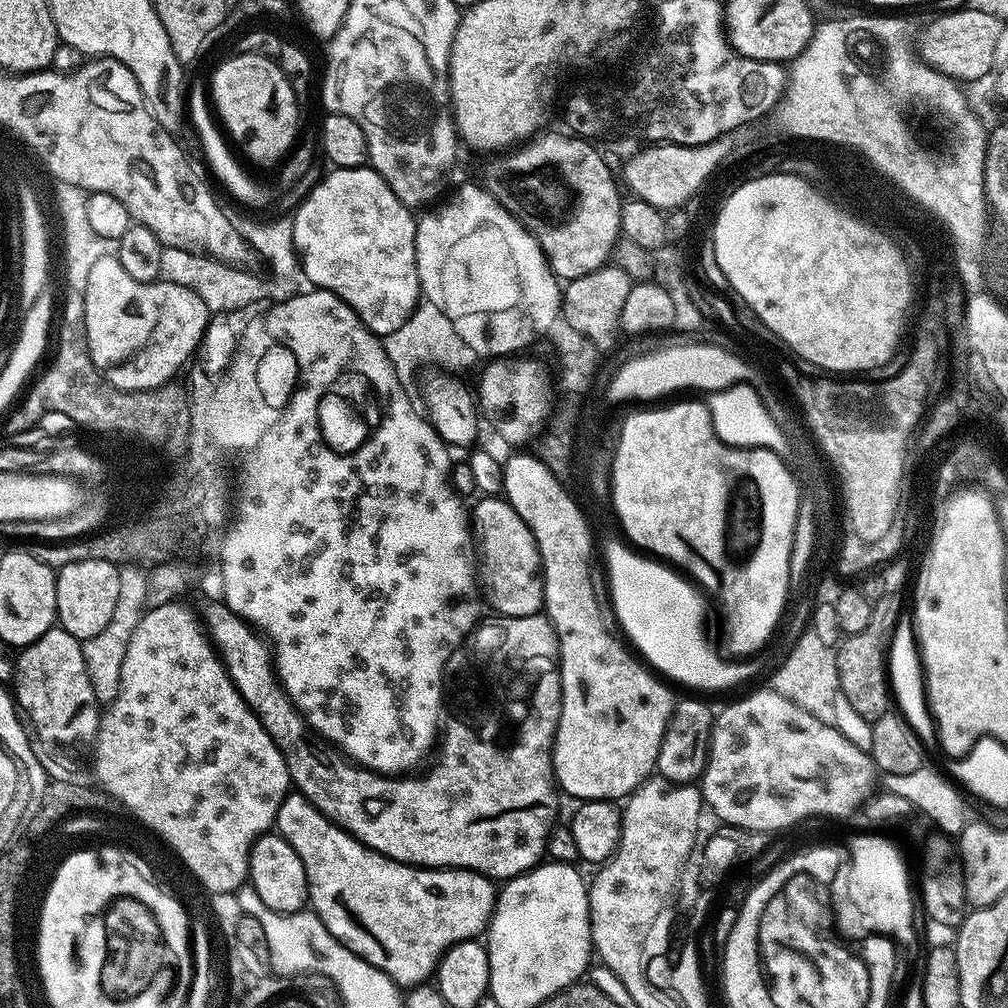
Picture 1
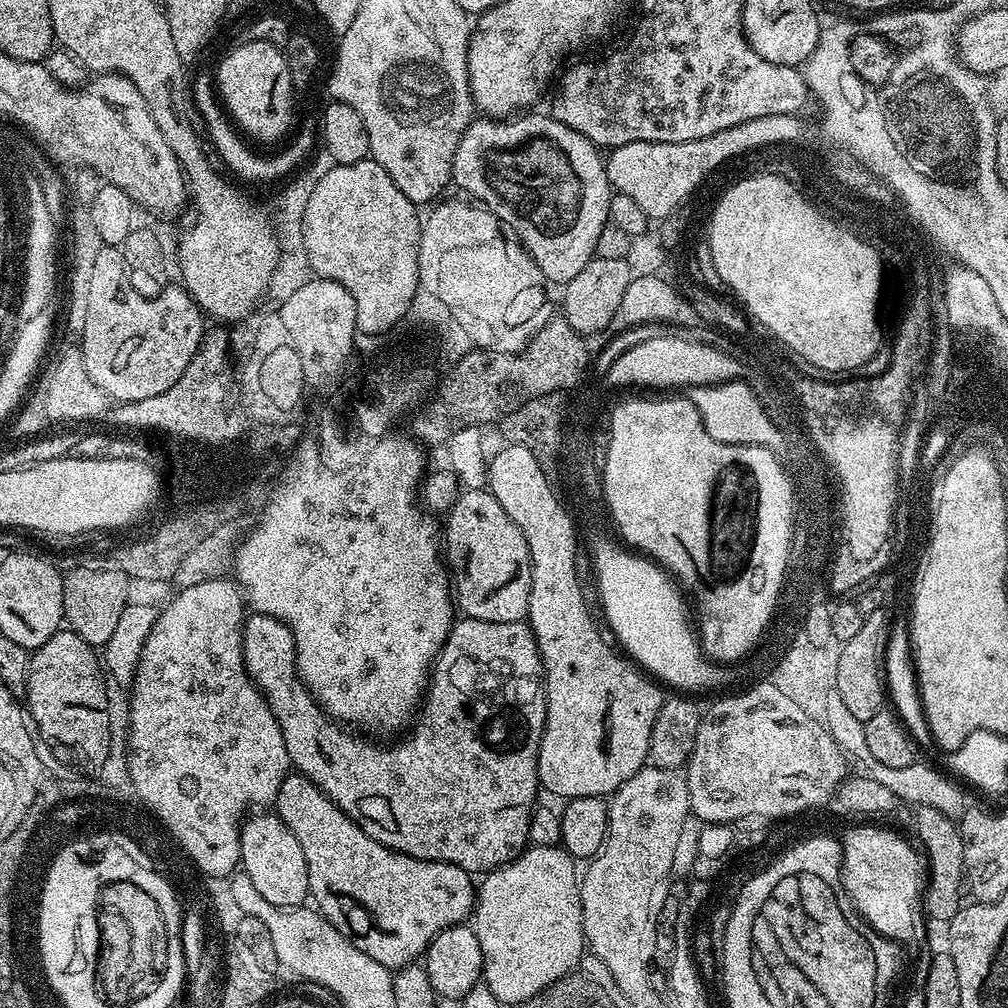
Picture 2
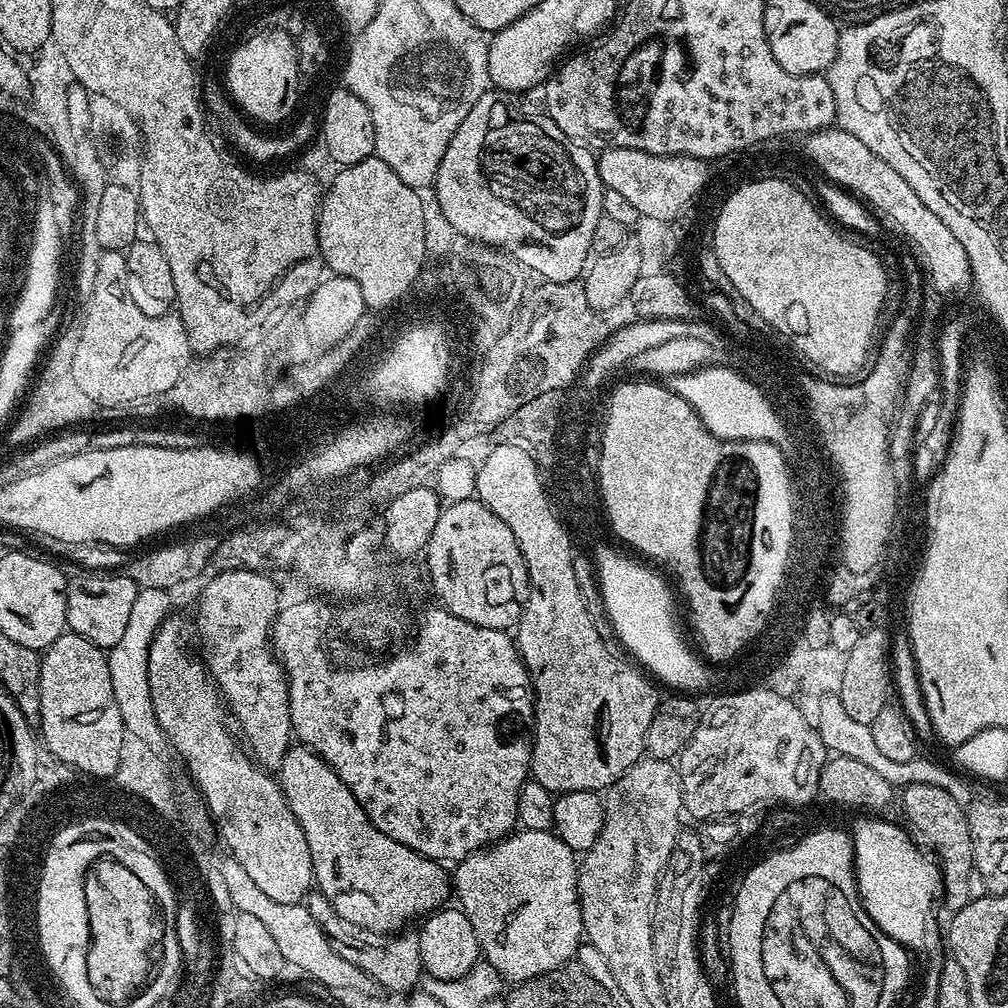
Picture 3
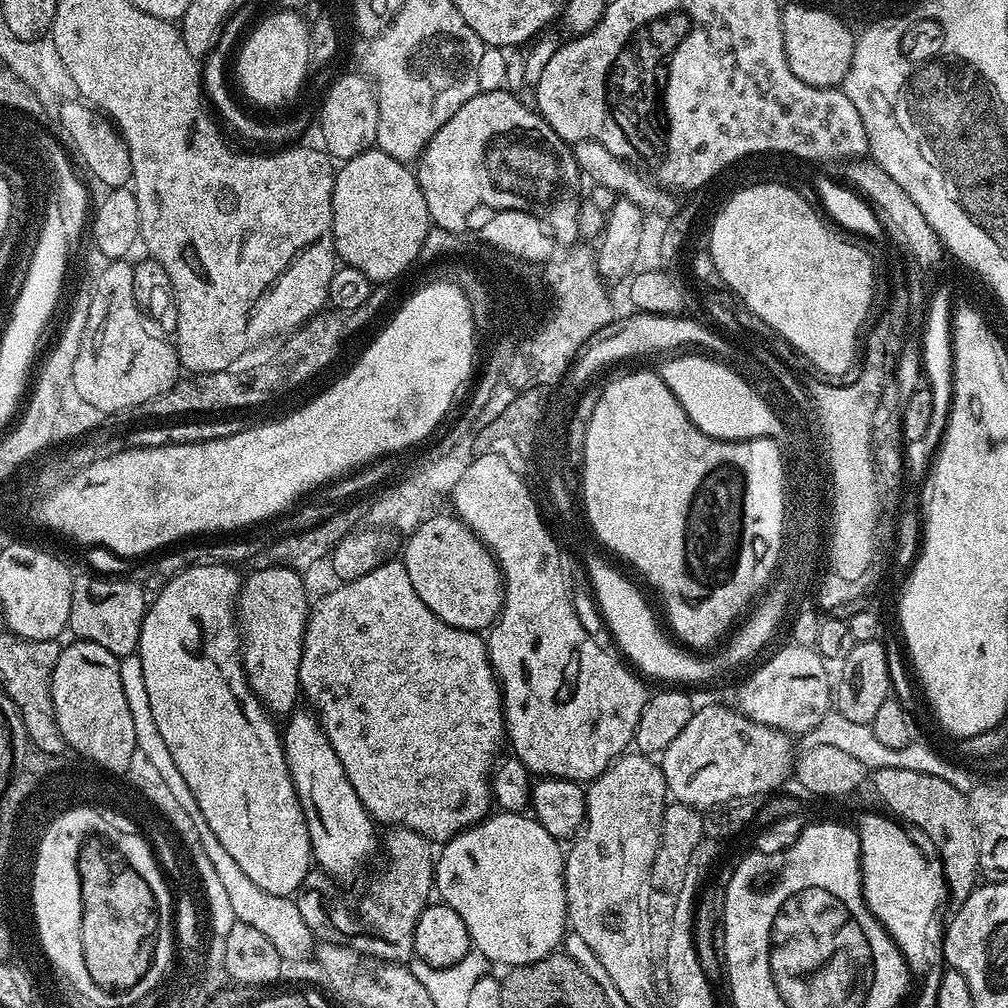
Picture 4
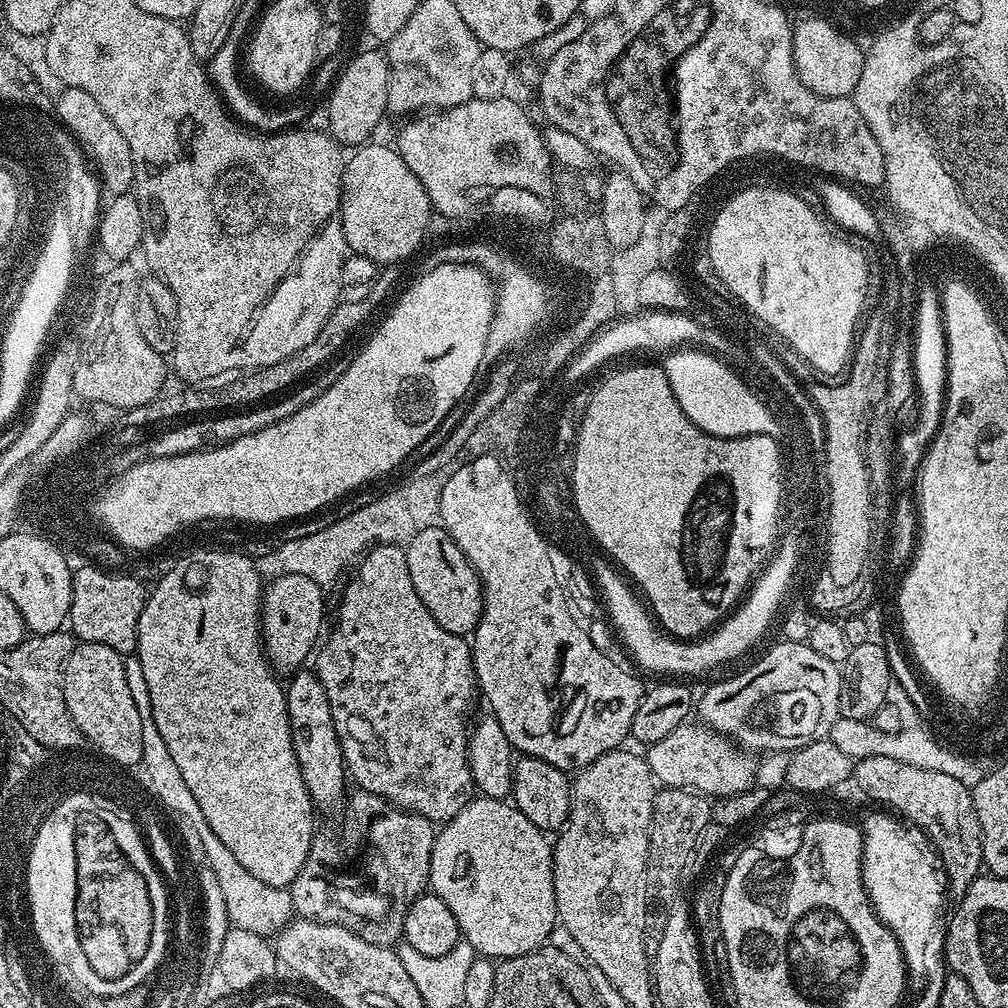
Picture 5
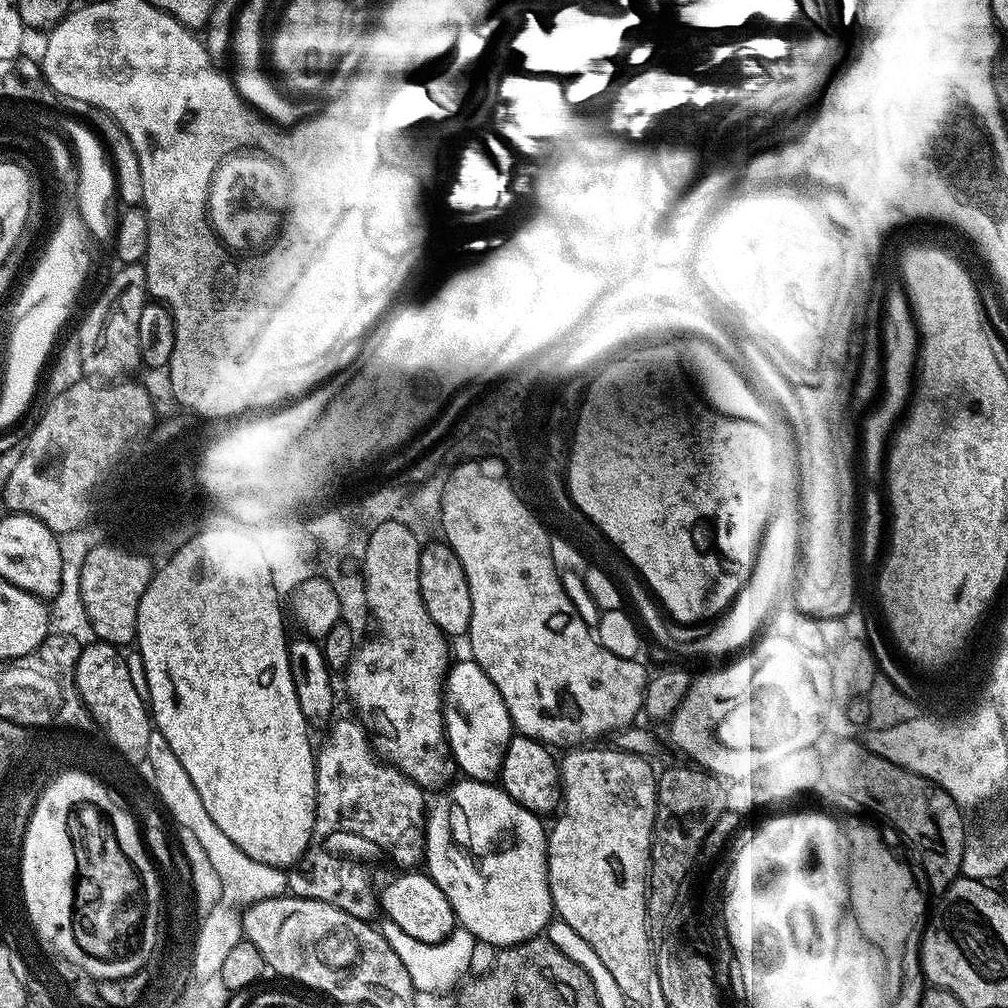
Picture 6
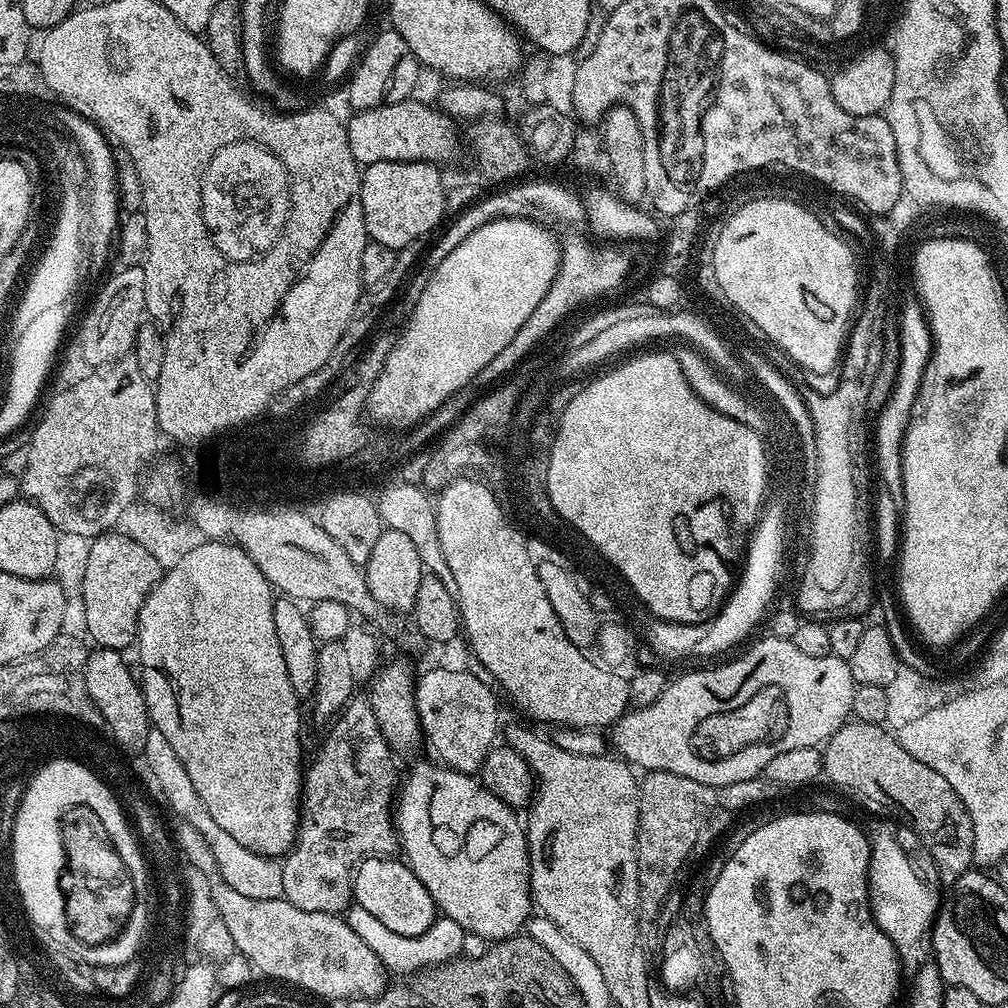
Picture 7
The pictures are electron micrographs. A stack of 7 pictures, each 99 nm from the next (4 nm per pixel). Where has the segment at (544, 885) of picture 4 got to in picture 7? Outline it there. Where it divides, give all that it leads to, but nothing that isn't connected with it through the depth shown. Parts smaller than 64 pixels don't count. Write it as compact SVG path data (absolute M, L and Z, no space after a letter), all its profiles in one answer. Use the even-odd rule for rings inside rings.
M437 766L438 768L424 768L420 773L412 772L408 777L403 777L403 787L399 789L398 799L394 804L394 816L398 821L398 844L404 853L403 859L414 875L426 886L426 890L432 895L432 901L435 902L437 909L443 915L449 916L458 926L464 928L465 933L473 932L489 942L497 940L507 940L510 936L515 936L528 924L530 917L534 912L534 901L532 898L532 862L528 855L528 837L526 835L525 825L522 823L515 811L503 804L494 794L490 794L479 779L462 772L456 772L452 768Z

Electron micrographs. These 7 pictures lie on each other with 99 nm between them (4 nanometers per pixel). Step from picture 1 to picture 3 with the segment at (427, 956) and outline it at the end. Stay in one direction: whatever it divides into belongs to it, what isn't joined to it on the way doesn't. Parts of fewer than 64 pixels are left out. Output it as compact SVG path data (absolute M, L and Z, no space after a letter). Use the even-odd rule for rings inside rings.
M299 742L293 743L278 766L279 772L278 783L282 794L298 826L302 826L302 834L306 834L306 846L310 846L315 887L318 892L320 888L329 906L342 919L368 932L399 934L411 925L408 923L415 916L427 917L449 903L450 876L444 873L445 865L419 856L410 850L410 846L402 846L402 842L394 842L394 838L382 834L382 830L372 825L354 794L317 752L311 752Z

